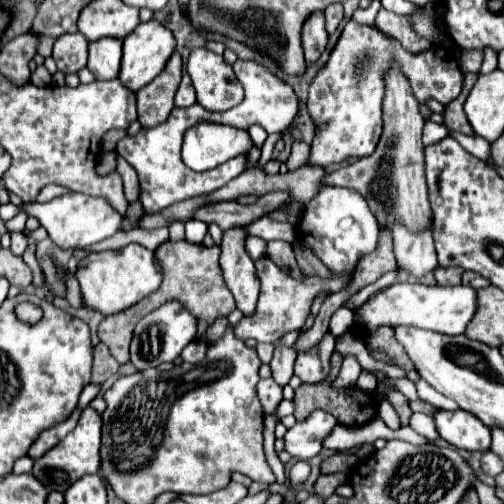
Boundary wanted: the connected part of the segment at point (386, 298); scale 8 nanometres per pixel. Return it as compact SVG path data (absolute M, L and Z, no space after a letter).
M394 283L388 289L370 297L362 307L356 309L358 315L358 329L364 335L374 333L378 327L398 327L410 325L428 331L436 331L442 335L462 335L466 325L470 323L472 315L476 313L476 289L472 287L426 287L420 283Z

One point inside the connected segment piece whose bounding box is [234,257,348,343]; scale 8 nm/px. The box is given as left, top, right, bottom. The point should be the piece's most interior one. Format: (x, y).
(285, 303)

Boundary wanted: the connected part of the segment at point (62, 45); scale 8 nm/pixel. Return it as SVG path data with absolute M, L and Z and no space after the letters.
M66 33L54 43L54 61L62 73L78 73L86 67L88 59L88 39L80 33Z

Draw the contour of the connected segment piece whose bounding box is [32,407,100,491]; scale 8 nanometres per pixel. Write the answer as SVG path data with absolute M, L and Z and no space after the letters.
M86 407L80 413L76 429L64 437L56 447L52 447L48 453L44 453L40 459L34 461L32 475L44 483L50 491L66 491L74 481L78 481L84 475L98 473L100 471L100 415Z

